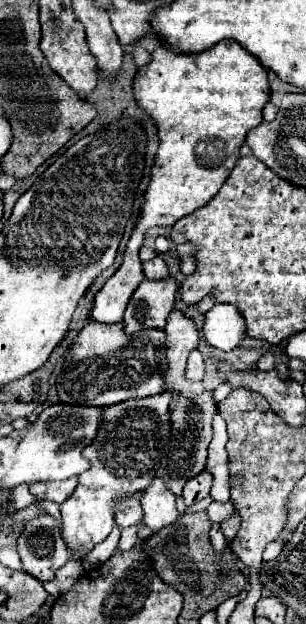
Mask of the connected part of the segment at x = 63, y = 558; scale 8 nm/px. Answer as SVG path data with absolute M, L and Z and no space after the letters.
M41 516L25 526L17 540L23 570L41 582L55 578L55 572L69 560L61 530L51 516Z

